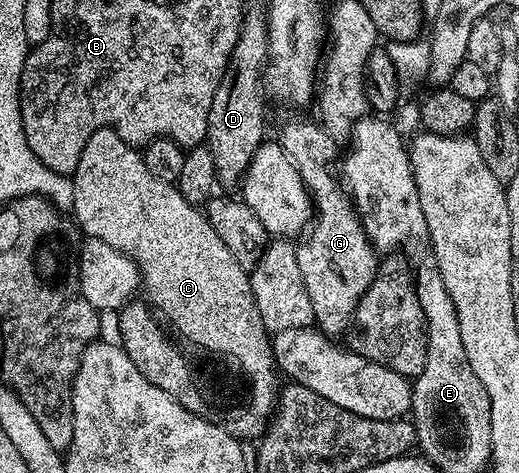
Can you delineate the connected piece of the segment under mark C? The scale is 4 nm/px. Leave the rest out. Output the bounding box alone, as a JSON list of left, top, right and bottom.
[71,128,279,442]

